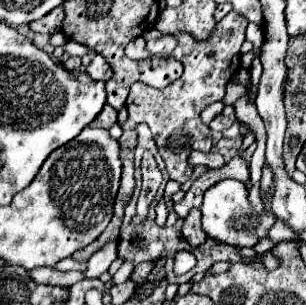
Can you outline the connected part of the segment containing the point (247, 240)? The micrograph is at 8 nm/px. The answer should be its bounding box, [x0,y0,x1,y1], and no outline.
[200,179,274,249]

